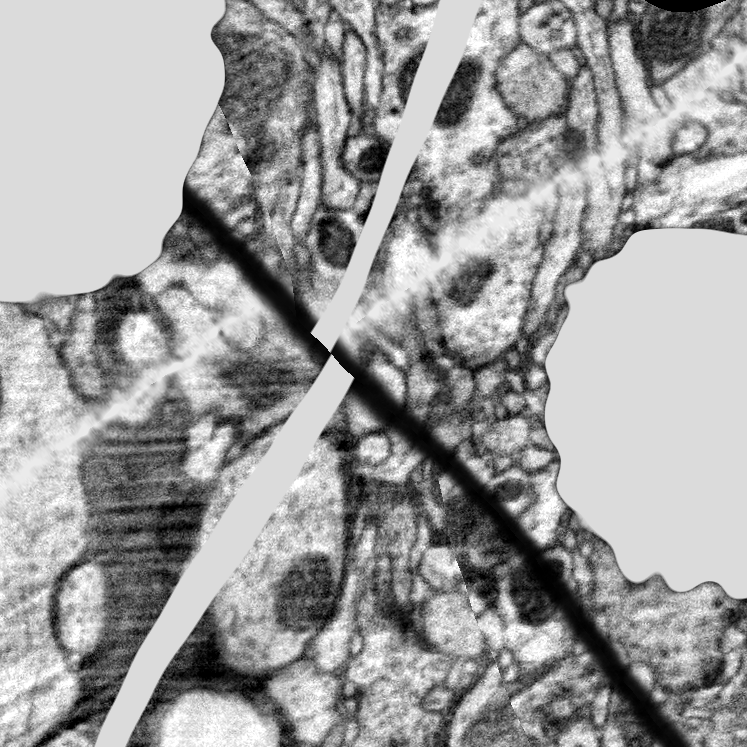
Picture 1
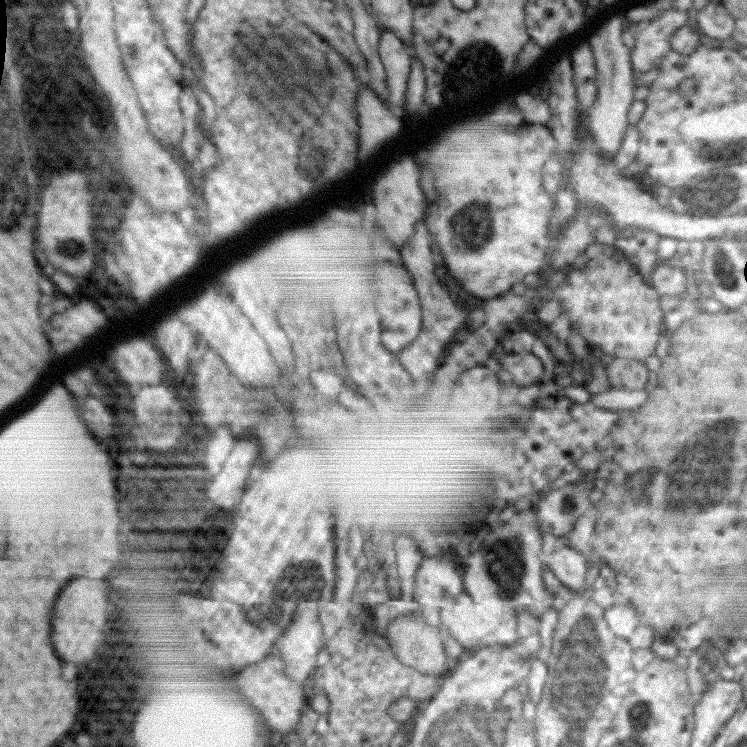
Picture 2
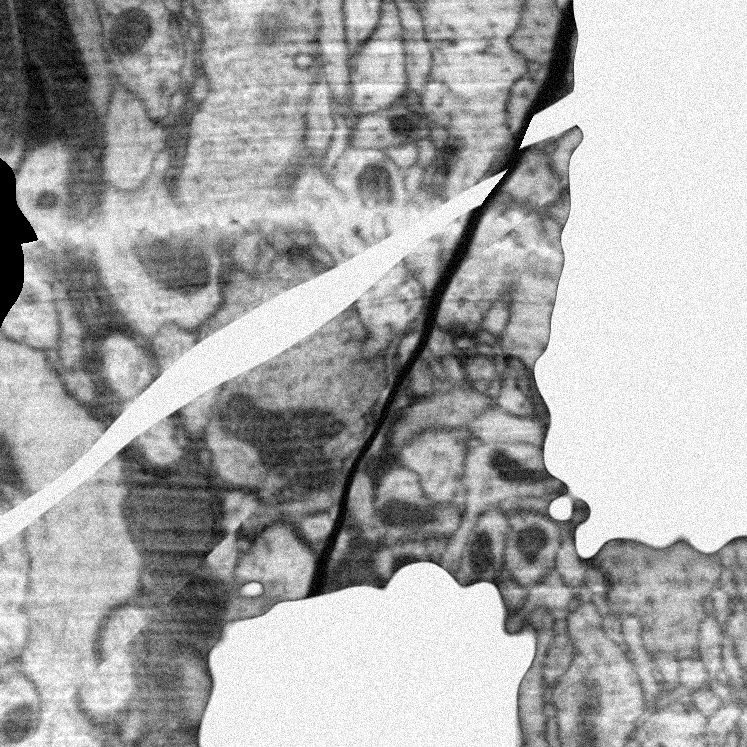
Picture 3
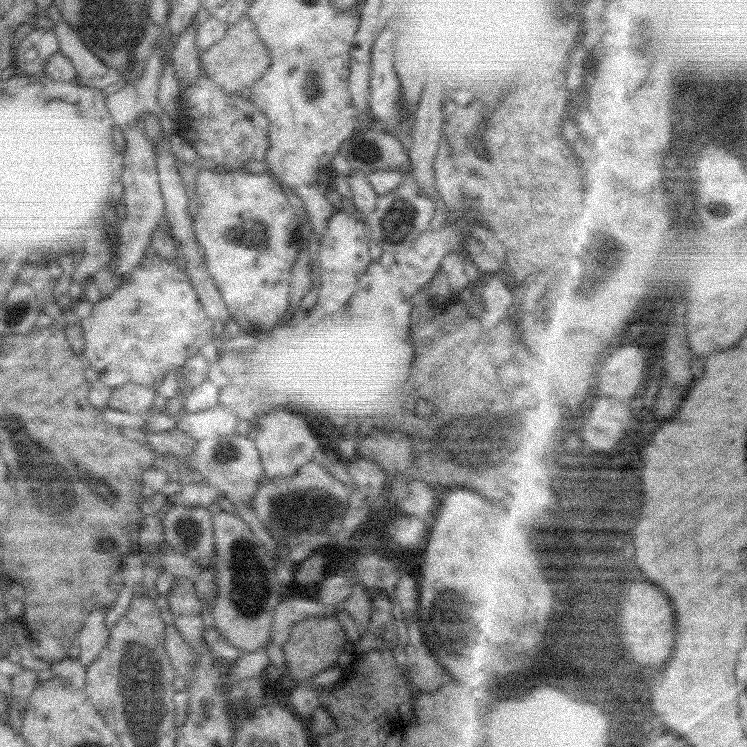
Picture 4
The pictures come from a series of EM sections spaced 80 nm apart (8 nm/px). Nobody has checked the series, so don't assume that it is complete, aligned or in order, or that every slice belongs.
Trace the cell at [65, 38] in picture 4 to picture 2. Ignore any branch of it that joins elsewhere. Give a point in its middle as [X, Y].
[651, 40]

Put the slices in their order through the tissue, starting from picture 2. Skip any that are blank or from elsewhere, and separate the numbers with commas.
2, 1, 4, 3

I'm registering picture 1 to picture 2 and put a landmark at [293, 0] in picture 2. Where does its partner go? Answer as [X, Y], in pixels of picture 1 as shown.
[263, 0]

